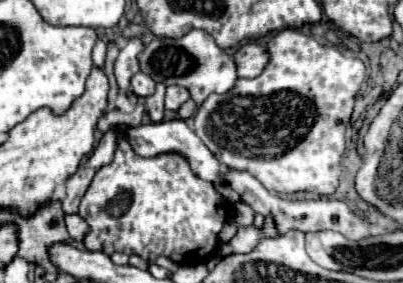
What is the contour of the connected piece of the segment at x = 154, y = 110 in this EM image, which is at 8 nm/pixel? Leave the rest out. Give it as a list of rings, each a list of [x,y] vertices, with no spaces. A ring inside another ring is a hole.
[[[156,84],[156,92],[152,96],[146,98],[146,110],[152,122],[160,122],[162,114],[164,114],[164,92],[166,86],[164,84]]]

